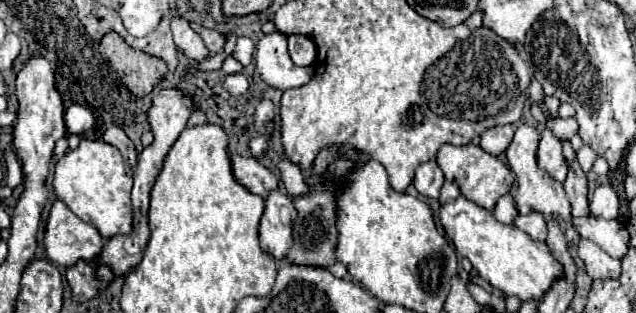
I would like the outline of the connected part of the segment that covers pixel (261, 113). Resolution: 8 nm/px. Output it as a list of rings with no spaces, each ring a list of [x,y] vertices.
[[[265,98],[263,102],[259,102],[259,106],[255,108],[255,128],[259,134],[265,134],[265,124],[271,122],[275,116],[275,108],[273,108],[273,102],[269,98]]]

